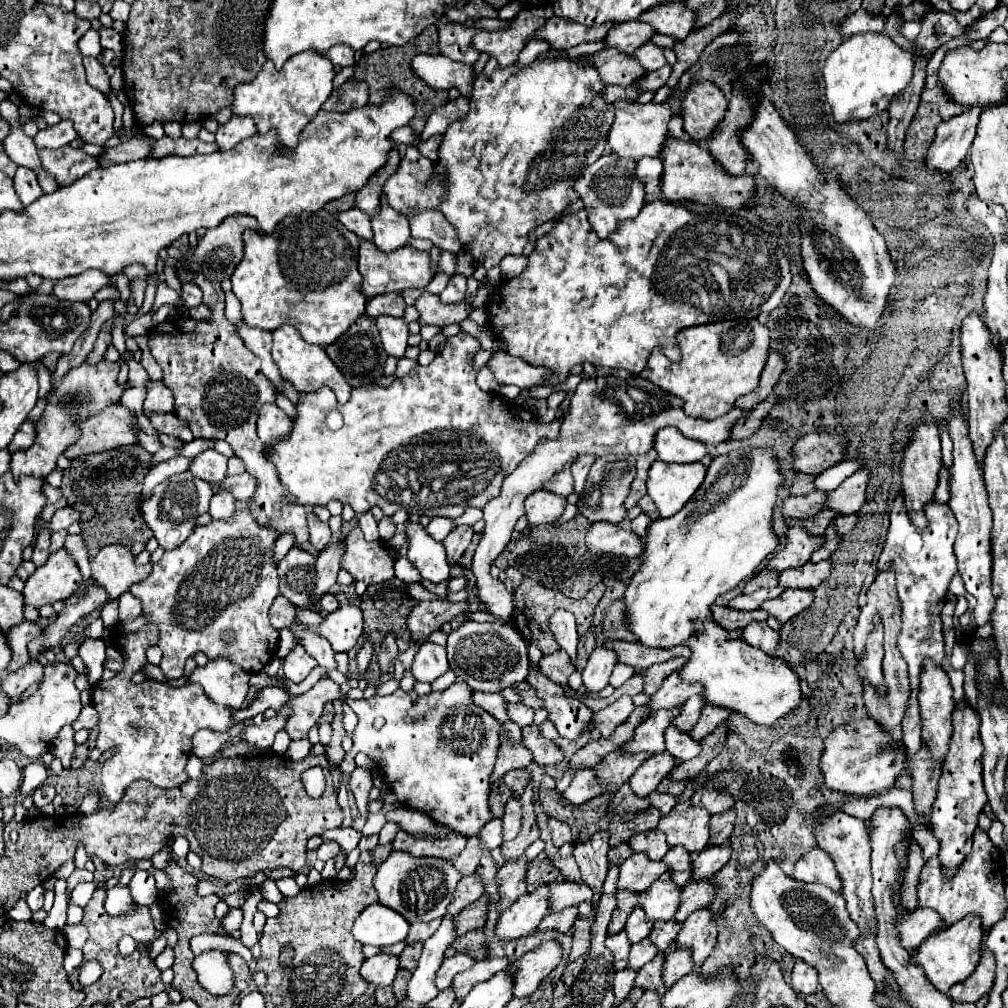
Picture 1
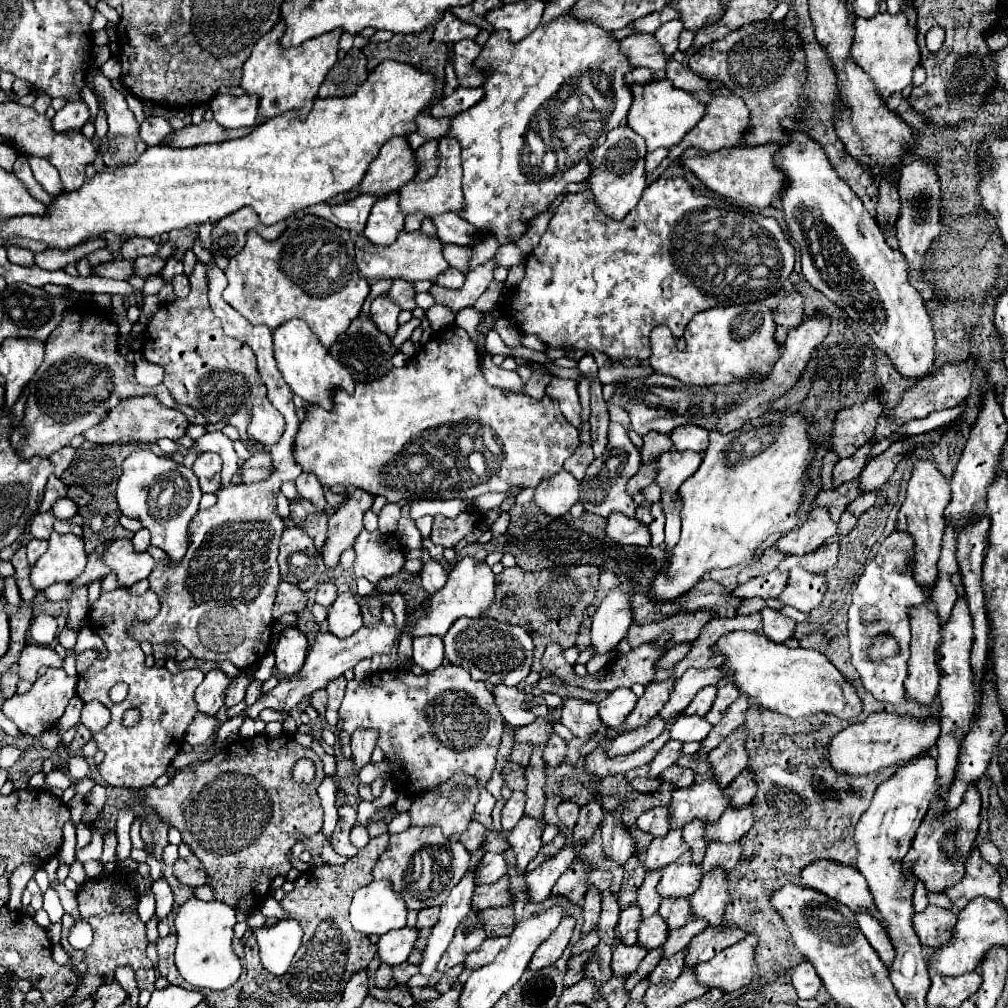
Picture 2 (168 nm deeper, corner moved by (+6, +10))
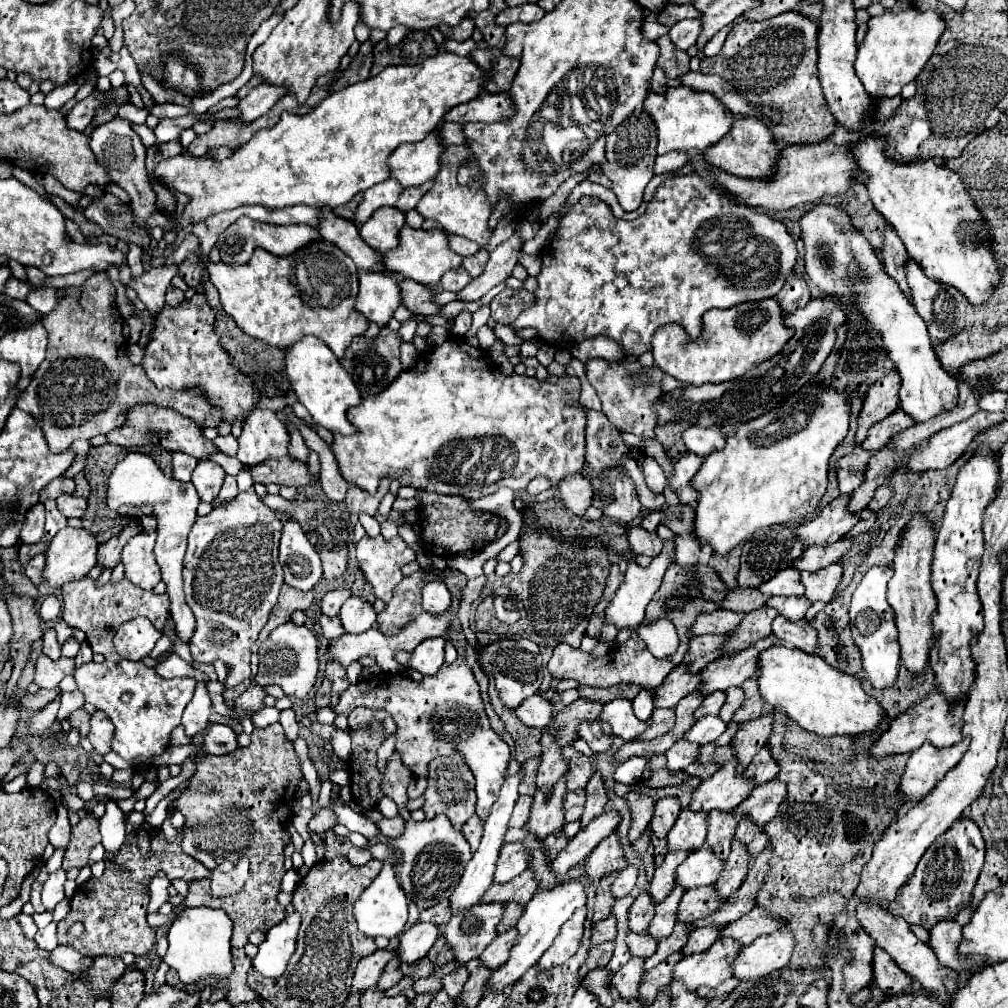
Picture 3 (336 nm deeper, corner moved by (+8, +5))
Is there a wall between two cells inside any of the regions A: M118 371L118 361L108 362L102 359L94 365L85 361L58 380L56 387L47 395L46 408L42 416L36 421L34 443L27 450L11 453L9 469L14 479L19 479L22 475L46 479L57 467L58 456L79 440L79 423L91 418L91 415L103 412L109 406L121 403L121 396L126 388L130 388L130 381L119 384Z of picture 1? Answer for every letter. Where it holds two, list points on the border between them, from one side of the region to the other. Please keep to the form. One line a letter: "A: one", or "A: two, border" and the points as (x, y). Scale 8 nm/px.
A: one

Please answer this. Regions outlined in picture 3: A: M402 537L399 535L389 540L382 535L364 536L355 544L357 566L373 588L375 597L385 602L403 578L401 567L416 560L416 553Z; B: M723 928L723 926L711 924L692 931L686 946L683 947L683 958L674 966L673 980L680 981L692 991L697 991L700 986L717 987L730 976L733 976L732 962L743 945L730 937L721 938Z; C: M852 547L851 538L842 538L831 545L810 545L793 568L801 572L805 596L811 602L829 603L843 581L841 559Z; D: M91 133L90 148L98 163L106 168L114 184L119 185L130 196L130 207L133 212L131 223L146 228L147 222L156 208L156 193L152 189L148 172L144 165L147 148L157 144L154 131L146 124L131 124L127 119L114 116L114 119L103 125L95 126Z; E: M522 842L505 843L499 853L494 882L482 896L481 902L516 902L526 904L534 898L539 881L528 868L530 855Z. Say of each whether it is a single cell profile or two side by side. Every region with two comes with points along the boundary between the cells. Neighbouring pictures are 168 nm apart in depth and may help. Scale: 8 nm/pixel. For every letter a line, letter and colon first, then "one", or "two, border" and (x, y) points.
A: one
B: two, border (720, 938), (702, 952), (691, 952), (684, 955)
C: two, border (840, 562), (833, 562), (827, 567), (816, 571), (803, 570), (801, 572)
D: two, border (131, 124), (131, 128), (146, 148)
E: two, border (527, 868), (506, 882), (494, 882)

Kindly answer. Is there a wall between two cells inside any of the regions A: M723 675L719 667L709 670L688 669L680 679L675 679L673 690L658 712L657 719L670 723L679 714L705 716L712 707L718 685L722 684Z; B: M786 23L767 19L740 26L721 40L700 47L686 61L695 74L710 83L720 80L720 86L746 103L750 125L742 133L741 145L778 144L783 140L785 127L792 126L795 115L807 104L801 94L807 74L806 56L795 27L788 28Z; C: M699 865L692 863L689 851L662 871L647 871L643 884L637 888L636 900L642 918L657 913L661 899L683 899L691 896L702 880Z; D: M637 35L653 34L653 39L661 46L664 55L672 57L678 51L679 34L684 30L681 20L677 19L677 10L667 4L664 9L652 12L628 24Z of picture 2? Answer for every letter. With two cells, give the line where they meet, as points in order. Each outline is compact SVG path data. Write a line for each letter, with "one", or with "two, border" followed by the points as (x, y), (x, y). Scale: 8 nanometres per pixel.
A: two, border (717, 686), (710, 684), (702, 687), (683, 709), (684, 712)
B: one
C: two, border (661, 871), (661, 875), (655, 885), (655, 892), (661, 898)
D: two, border (676, 19), (665, 21), (653, 33)

